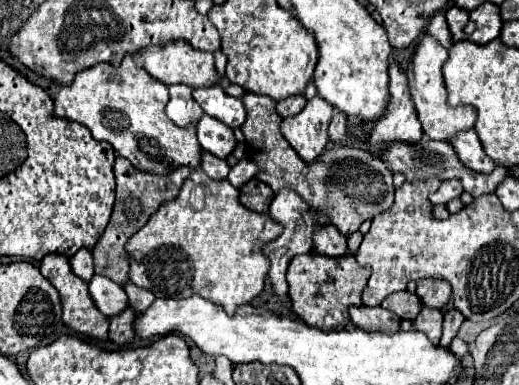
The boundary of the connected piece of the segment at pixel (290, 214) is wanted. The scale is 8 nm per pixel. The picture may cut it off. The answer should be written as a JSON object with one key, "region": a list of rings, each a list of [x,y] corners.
{"region":[[[281,188],[281,190],[275,194],[275,200],[271,202],[269,214],[271,214],[271,218],[273,218],[275,222],[283,224],[283,228],[285,228],[285,232],[283,232],[277,240],[269,242],[269,244],[263,248],[265,256],[267,256],[269,262],[271,262],[269,280],[271,280],[271,284],[273,284],[273,288],[275,288],[277,294],[287,294],[287,280],[285,280],[287,266],[289,266],[289,262],[291,262],[293,256],[297,256],[297,254],[307,254],[307,252],[311,250],[311,246],[313,246],[315,214],[313,214],[311,208],[307,206],[307,202],[301,200],[301,196],[299,196],[295,190],[291,190],[291,188]]]}

